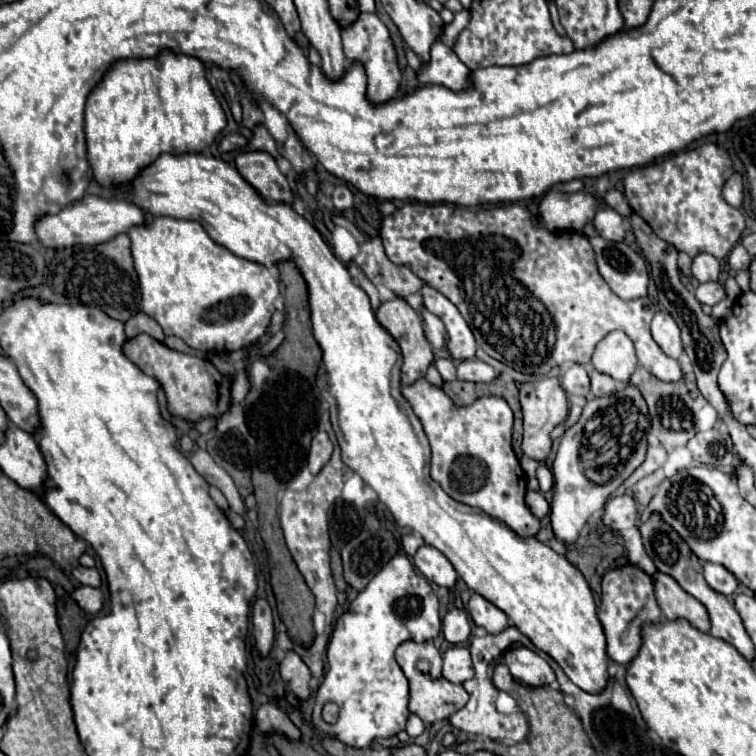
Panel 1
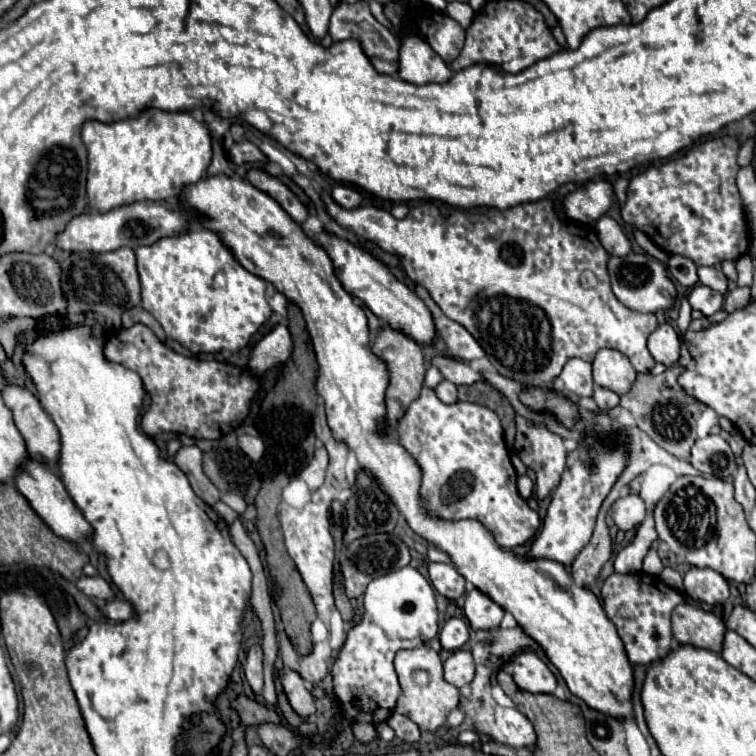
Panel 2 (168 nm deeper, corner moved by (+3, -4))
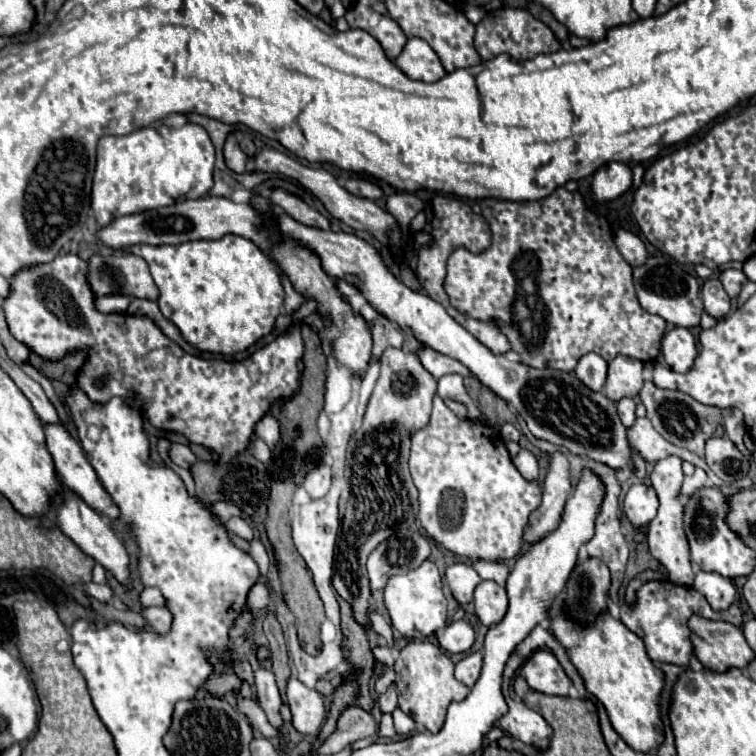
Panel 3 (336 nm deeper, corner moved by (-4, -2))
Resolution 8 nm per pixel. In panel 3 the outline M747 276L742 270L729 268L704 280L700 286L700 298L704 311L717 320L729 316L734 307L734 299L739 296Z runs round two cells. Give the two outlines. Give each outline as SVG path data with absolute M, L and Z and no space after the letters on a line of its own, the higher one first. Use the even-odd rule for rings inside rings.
M729 268L717 273L719 282L723 285L729 298L736 299L739 296L741 287L746 283L747 276L744 275L742 270Z
M717 274L704 280L700 286L700 298L704 311L717 320L729 316L734 307L734 299L729 298L723 285L719 282Z

